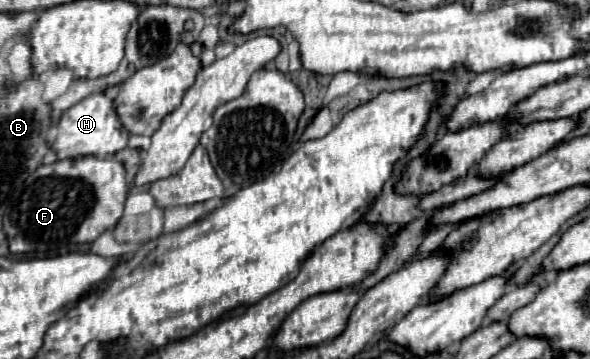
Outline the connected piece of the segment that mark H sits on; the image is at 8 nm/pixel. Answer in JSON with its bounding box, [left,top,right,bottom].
[51,94,129,160]

